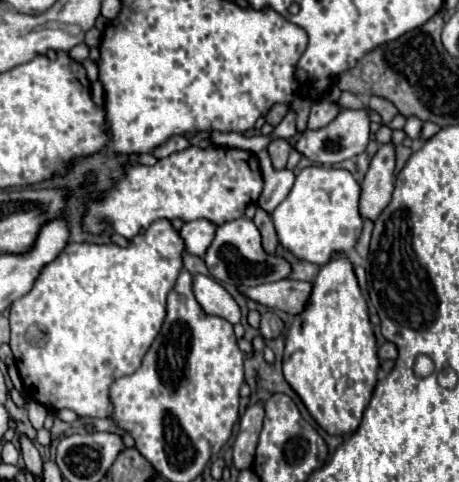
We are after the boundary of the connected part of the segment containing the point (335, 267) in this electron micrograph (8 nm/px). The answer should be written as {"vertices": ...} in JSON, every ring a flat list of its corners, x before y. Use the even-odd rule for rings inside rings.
{"vertices":[[338,252,320,266,312,294,286,330,284,378,328,434,352,434,370,402,380,368,368,306,358,288,352,262]]}

